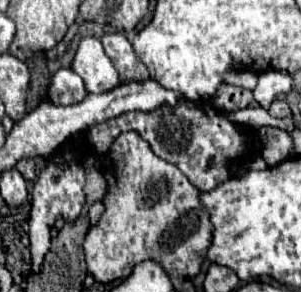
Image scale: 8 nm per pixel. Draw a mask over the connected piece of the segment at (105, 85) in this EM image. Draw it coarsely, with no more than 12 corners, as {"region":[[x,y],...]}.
{"region":[[83,38],[71,68],[87,92],[119,86],[99,38]]}

